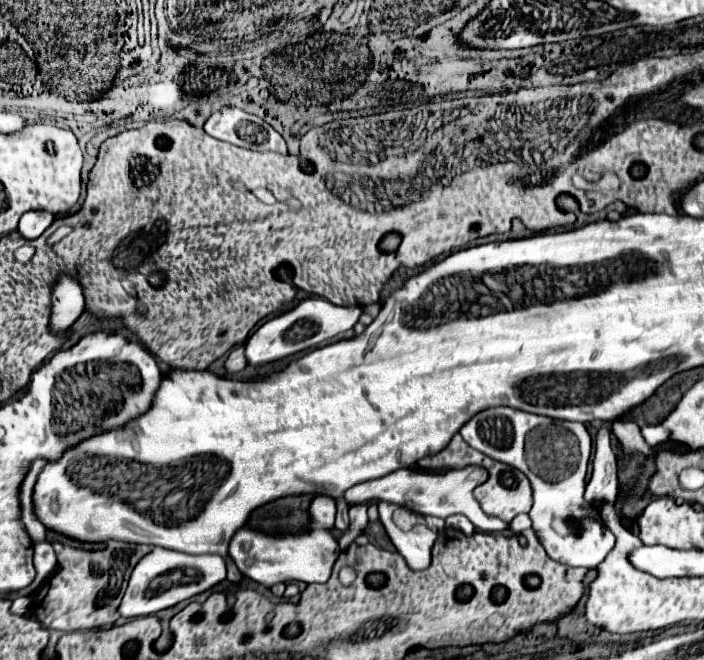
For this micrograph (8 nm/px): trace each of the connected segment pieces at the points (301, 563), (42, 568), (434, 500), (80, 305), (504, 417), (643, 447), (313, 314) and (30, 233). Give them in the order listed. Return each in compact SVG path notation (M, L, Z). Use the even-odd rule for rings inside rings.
M318 495L310 503L310 531L300 533L300 535L264 535L264 533L254 531L252 528L242 527L230 539L230 557L234 559L240 573L244 573L246 577L250 577L252 581L256 581L256 583L260 583L264 587L272 587L276 583L290 583L290 581L326 583L328 577L330 577L332 565L334 565L336 557L340 555L338 541L330 533L330 529L334 527L334 515L336 515L336 501L332 497Z
M44 539L32 545L34 547L34 567L36 567L36 579L18 591L18 595L30 595L34 589L38 589L42 585L42 581L52 575L52 571L56 569L56 553L52 549L52 545Z
M468 465L462 469L448 469L444 473L418 473L418 469L396 469L384 477L364 481L364 483L350 487L344 493L344 501L348 505L368 503L368 501L388 501L388 503L396 503L400 507L406 507L414 513L434 515L440 519L446 519L448 515L462 513L474 523L476 529L480 529L484 533L510 533L510 529L504 521L486 515L480 504L476 503L476 499L472 497L474 487L478 487L484 481L486 481L486 469L476 467L476 465Z
M62 275L52 291L52 315L50 325L54 331L64 331L74 325L74 321L84 311L84 295L76 279Z
M488 407L470 417L470 421L462 425L460 435L470 447L478 449L480 453L496 461L520 469L530 479L534 505L528 515L532 521L532 529L548 557L570 567L594 569L604 559L604 555L614 547L616 537L610 529L602 531L602 527L586 525L586 523L592 525L594 521L592 509L586 507L584 501L586 467L590 459L592 439L582 423L558 421L512 407ZM568 517L578 519L576 533L574 529L570 529Z
M616 419L612 425L612 433L618 437L618 441L622 443L622 447L626 449L626 453L632 451L640 451L644 455L654 455L654 449L646 445L646 441L640 435L640 427L634 421L624 421L624 419Z
M316 297L304 299L290 311L268 319L262 327L258 327L250 335L250 339L244 345L246 361L250 365L264 365L264 363L272 363L272 361L288 357L288 355L294 355L298 351L318 347L318 345L346 333L348 329L352 329L356 325L356 321L360 319L360 315L362 315L360 307L340 307L326 299L316 299Z
M26 211L20 221L18 221L18 233L24 235L26 239L40 237L42 231L54 221L56 217L46 211Z

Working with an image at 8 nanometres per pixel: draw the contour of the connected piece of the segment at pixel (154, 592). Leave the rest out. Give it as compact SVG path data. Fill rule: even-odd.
M154 547L134 567L128 581L128 589L118 607L118 613L126 619L154 615L160 609L172 607L184 599L194 597L196 593L212 589L216 583L224 579L226 579L226 565L220 555L188 555L164 547Z

